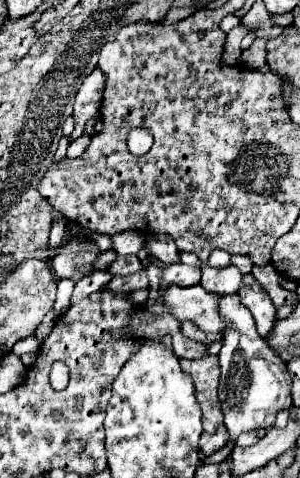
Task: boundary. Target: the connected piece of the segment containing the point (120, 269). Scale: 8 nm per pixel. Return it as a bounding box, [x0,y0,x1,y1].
[107,254,143,276]

